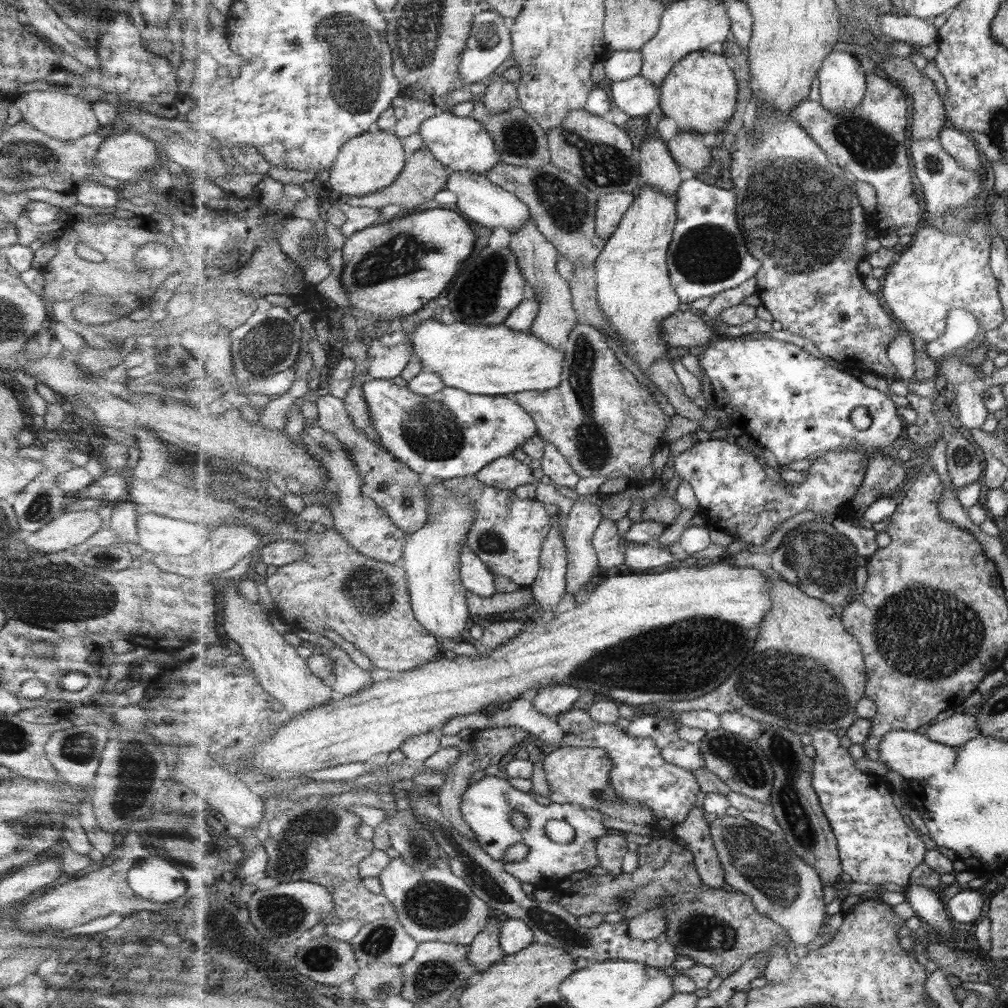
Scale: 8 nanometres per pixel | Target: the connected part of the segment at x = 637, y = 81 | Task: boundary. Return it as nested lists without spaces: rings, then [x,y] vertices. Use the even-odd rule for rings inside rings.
[[[643,75],[610,86],[612,102],[630,117],[642,117],[660,106],[660,87]]]

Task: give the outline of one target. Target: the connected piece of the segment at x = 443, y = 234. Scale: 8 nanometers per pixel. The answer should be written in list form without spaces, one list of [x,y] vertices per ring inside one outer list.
[[[433,208],[433,210],[425,210],[425,212],[417,212],[417,214],[399,216],[389,222],[365,228],[365,230],[356,232],[353,236],[348,237],[343,248],[341,248],[344,260],[340,276],[341,286],[345,289],[349,302],[353,307],[370,312],[370,314],[373,314],[373,319],[375,318],[386,325],[391,320],[395,320],[395,318],[401,318],[401,316],[407,316],[407,314],[417,312],[417,310],[423,308],[425,304],[431,303],[430,301],[433,300],[433,298],[441,296],[441,292],[447,290],[447,286],[451,284],[451,280],[453,280],[455,274],[459,272],[461,262],[465,262],[465,260],[473,254],[475,240],[477,240],[477,233],[473,232],[473,228],[471,228],[471,224],[469,224],[469,219],[463,216],[460,212],[455,212],[455,210],[448,208]]]

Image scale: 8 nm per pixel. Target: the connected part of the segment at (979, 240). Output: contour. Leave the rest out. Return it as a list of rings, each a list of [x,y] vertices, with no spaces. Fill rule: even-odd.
[[[974,219],[968,230],[967,235],[945,235],[926,224],[899,253],[884,279],[882,296],[892,315],[926,345],[945,336],[948,314],[955,309],[972,312],[982,324],[977,338],[965,346],[966,352],[987,346],[986,332],[994,331],[1005,322],[999,279],[990,267],[992,242],[994,236],[1000,234],[990,219]]]

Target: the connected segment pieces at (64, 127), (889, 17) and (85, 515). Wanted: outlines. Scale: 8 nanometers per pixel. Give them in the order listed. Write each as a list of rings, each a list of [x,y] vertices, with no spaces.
[[[35,90],[13,96],[11,104],[21,113],[21,120],[55,140],[77,140],[86,134],[101,131],[92,113],[91,103],[70,94]]]
[[[894,13],[881,15],[880,30],[884,38],[906,42],[918,50],[921,46],[932,46],[938,40],[938,28],[932,20],[915,16]]]
[[[96,509],[63,510],[53,520],[25,537],[23,544],[31,546],[35,552],[59,552],[73,549],[91,535],[104,532],[105,528],[106,519]]]

